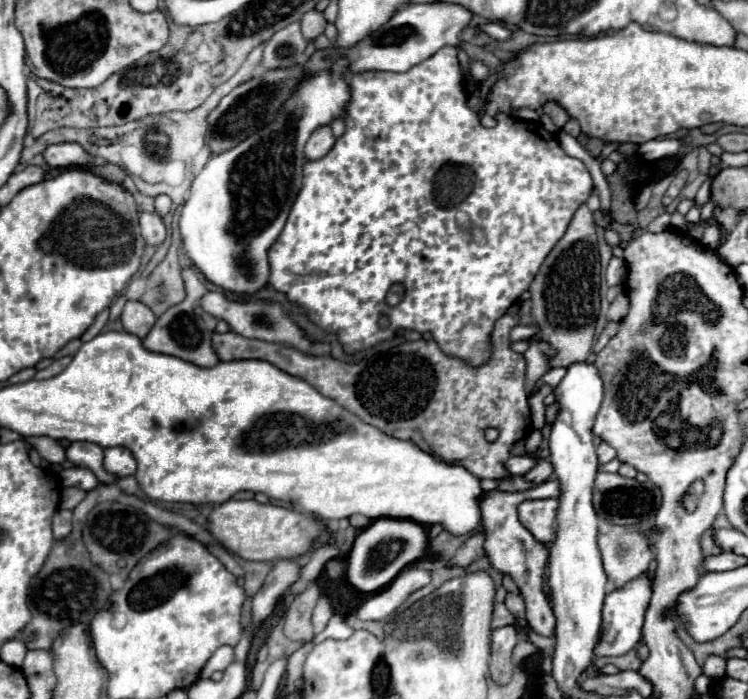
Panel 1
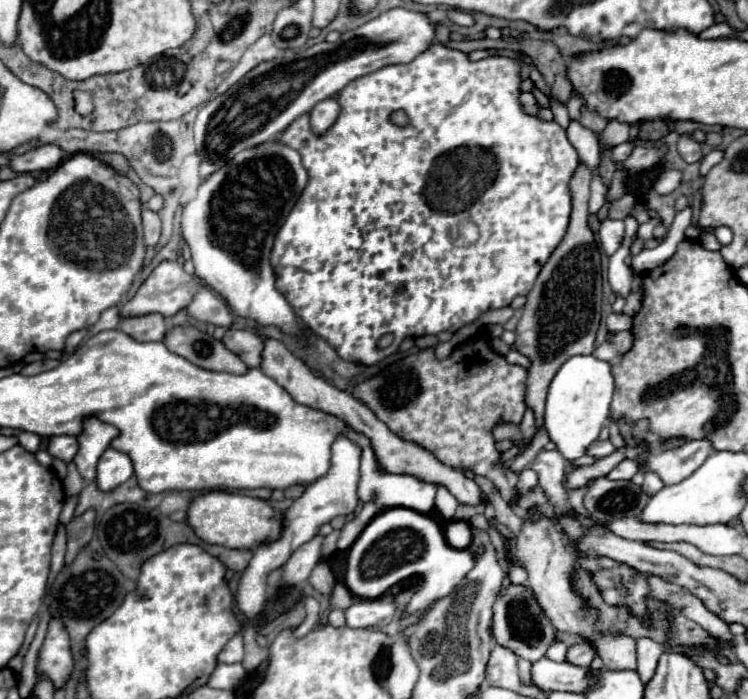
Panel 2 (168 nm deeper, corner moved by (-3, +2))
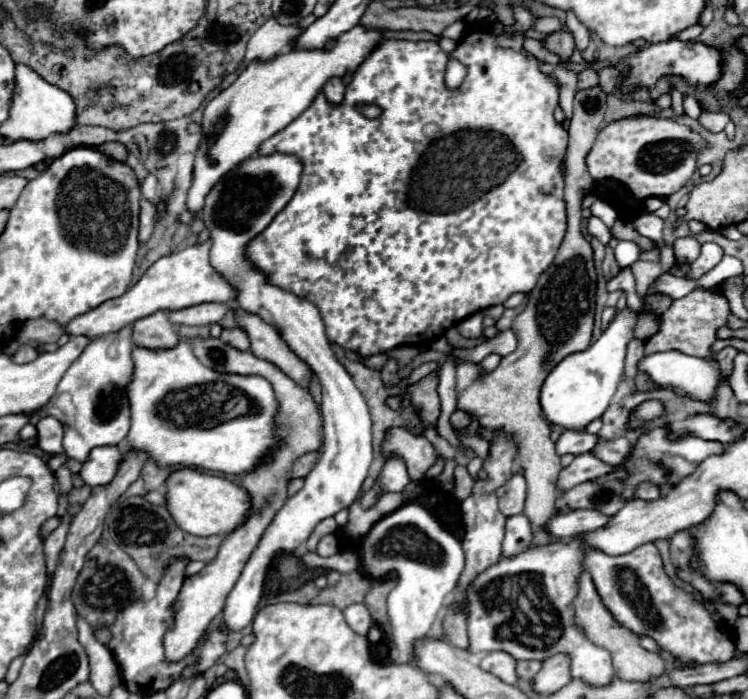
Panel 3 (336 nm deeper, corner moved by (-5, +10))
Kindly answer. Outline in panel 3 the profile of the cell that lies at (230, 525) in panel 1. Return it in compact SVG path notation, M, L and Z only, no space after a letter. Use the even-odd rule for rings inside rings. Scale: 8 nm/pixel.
M177 469L167 477L167 495L165 495L165 505L175 519L175 523L191 533L191 535L223 535L231 533L235 525L243 523L243 517L247 515L249 509L249 497L247 491L235 483L231 483L225 477L219 475L207 475L197 469Z

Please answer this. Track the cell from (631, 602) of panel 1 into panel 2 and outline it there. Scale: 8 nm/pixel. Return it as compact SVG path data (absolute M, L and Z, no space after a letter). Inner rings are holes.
M585 639L577 645L571 645L567 651L567 661L573 665L579 665L579 667L589 667L595 657L597 657L597 649L595 649L593 641L589 641L589 639Z

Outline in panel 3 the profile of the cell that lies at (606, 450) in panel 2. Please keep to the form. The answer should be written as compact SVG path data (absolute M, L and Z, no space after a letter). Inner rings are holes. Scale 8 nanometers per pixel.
M563 431L561 437L555 441L555 449L557 455L581 455L587 453L595 447L595 443L599 441L599 435L589 435L583 431Z

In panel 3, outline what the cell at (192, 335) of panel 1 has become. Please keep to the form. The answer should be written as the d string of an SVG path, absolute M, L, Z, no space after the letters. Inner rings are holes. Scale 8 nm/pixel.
M195 337L191 341L191 347L193 347L195 357L213 371L233 373L233 375L259 375L273 385L275 399L279 403L277 413L275 413L275 435L279 437L279 449L275 451L271 463L255 465L251 471L239 477L239 485L249 493L249 499L251 499L251 507L247 511L245 521L223 537L213 561L209 561L199 573L185 579L177 595L177 601L173 603L173 627L163 635L165 659L169 663L177 663L185 655L189 655L197 647L199 637L203 637L209 623L223 611L225 599L229 591L233 589L233 585L237 583L249 555L255 551L263 531L269 527L275 513L283 507L283 503L289 497L287 487L293 479L291 475L293 463L305 453L319 451L323 445L323 415L317 403L313 401L313 395L309 393L309 389L301 387L297 381L287 377L277 365L273 365L271 361L259 359L249 351L239 351L235 347L223 345L223 341L211 339L211 337L209 339Z

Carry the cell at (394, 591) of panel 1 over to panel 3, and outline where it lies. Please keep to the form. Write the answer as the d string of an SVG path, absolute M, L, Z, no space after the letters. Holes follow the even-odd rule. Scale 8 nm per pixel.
M355 603L355 605L349 605L345 611L343 611L349 627L357 633L357 635L367 635L367 631L371 629L373 625L373 617L367 609L365 603Z

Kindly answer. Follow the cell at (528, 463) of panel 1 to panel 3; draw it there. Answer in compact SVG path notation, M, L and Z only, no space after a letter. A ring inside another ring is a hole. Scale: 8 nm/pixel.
M653 543L619 557L607 557L605 553L595 553L595 549L587 549L585 569L613 619L637 635L655 639L659 649L673 657L675 669L729 661L731 629L727 631L727 625L715 621L701 601L671 581Z

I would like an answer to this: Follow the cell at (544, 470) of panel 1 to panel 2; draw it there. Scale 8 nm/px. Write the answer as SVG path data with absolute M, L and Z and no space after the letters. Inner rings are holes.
M523 469L523 471L521 471L521 475L519 475L519 483L517 483L517 487L519 487L519 491L523 493L523 491L527 491L527 489L535 487L537 483L539 483L537 473L535 473L535 471L531 471L531 469Z

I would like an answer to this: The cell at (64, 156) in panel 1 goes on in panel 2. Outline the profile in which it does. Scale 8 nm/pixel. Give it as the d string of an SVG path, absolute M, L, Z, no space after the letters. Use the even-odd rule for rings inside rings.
M37 145L25 155L19 155L11 161L11 167L17 173L31 173L31 171L47 171L55 169L61 159L65 159L65 151L57 145Z

